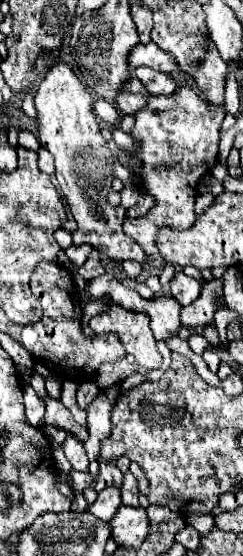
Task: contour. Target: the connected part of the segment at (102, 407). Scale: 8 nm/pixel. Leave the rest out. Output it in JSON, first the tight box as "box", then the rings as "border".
{"box":[84,387,118,459],"border":[[[110,387],[108,391],[100,391],[100,400],[94,400],[87,408],[87,431],[90,439],[84,443],[84,449],[90,459],[100,457],[100,443],[104,437],[108,437],[112,425],[110,425],[110,415],[118,397],[118,387]]]}

